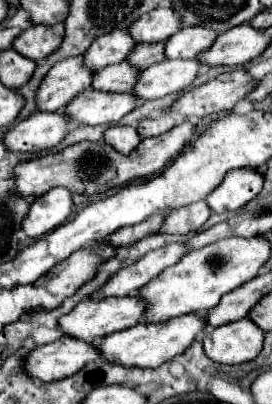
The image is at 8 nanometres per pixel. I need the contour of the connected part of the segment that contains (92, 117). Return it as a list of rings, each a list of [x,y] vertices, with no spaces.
[[[88,88],[80,92],[68,106],[66,114],[74,124],[116,124],[128,112],[138,106],[136,96],[132,92],[118,94],[118,92],[96,92]]]

